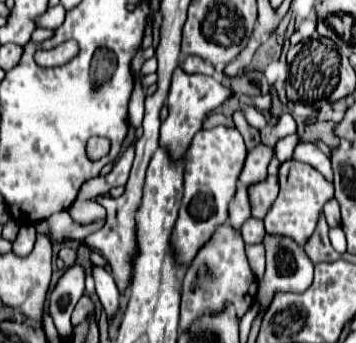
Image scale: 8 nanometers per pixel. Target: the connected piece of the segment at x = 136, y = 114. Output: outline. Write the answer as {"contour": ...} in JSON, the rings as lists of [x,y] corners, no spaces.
{"contour":[[[137,80],[135,88],[133,88],[133,94],[131,94],[131,100],[129,100],[129,126],[133,126],[133,128],[141,126],[143,112],[145,112],[143,100],[145,100],[145,92],[143,92],[139,80]]]}

